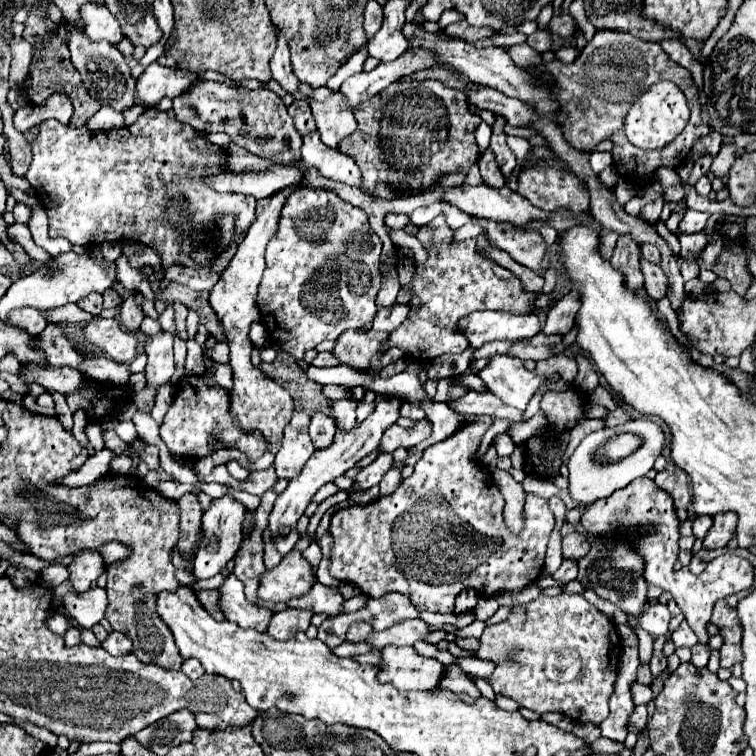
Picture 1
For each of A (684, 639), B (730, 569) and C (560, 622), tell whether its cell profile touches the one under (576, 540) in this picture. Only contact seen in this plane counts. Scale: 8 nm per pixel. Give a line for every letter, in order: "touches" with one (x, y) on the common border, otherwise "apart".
A: apart
B: touches (585, 533)
C: apart

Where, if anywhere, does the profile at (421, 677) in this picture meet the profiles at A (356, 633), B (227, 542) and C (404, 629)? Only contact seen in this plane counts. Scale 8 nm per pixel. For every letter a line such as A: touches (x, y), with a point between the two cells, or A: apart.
A: apart
B: apart
C: touches (396, 645)

